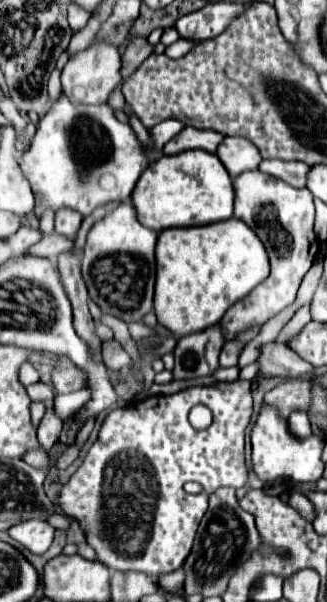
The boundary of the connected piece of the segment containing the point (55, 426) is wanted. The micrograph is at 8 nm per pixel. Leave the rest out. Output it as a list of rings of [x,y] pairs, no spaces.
[[[46,410],[37,430],[39,444],[43,444],[41,448],[45,452],[49,452],[59,442],[61,430],[63,430],[63,420],[55,414],[55,410]]]

